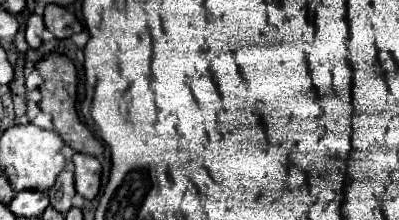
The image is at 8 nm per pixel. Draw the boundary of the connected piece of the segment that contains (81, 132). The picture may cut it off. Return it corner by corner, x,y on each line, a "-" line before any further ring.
45,54
43,60
39,60
35,64
37,72
41,74
43,82
39,86
39,92
41,92
41,102
39,102
39,108
47,114
51,114
53,118
53,126
55,126
55,132
59,132
59,136
63,138
65,144
69,144
75,152
81,152
81,154
91,154
91,156
101,156
103,154
103,144
93,136
93,132
81,124
77,112
75,112
75,86
77,86
77,72
75,72
75,66
73,62
63,56
63,54

